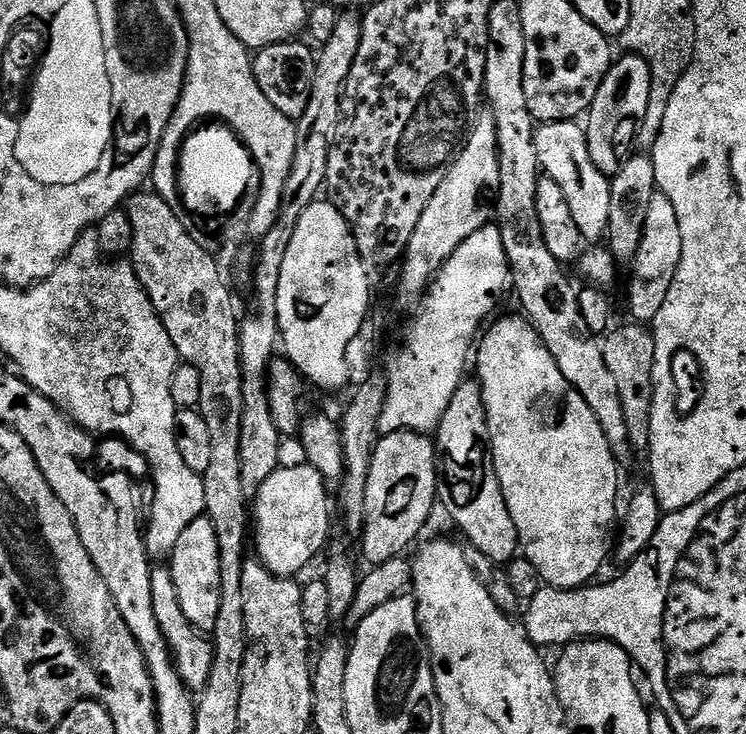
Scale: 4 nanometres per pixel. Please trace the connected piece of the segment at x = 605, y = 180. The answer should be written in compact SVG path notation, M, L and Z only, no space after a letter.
M560 120L556 124L540 124L536 130L536 149L538 162L543 175L558 182L566 203L570 206L574 223L584 235L585 241L603 241L608 234L610 222L610 186L611 179L594 166L594 158L590 156L588 133L579 123L571 120Z

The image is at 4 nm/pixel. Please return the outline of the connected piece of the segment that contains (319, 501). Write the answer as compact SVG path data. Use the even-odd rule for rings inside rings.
M299 462L293 468L281 466L266 482L262 482L254 492L254 548L260 563L265 564L276 576L285 578L299 577L299 572L325 551L329 543L328 536L328 488L329 485L306 462Z

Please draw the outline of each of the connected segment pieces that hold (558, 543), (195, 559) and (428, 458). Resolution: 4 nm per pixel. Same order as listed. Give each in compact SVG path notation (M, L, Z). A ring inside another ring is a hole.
M520 314L504 316L497 324L491 324L487 325L486 331L479 337L478 347L474 352L474 372L476 368L475 375L478 377L480 393L486 406L488 442L494 458L494 470L498 474L498 482L502 486L502 494L506 498L510 518L514 518L514 526L518 530L520 552L523 559L531 562L534 570L538 570L541 581L549 588L582 588L591 585L599 577L596 575L599 574L600 567L607 562L608 556L610 560L610 553L614 548L614 529L618 524L616 495L620 492L620 476L616 473L618 461L610 450L610 442L606 442L606 434L602 426L598 426L598 418L594 418L590 406L586 406L586 398L582 398L582 394L578 394L578 390L574 390L574 386L570 386L570 382L562 378L562 370L558 370L558 362L554 362L550 350L546 350L536 327Z
M207 515L199 516L190 525L170 557L174 586L178 589L178 602L182 611L186 618L190 618L191 624L205 634L211 634L214 630L222 606L218 558L218 534L214 534L214 526Z
M422 432L383 434L376 441L366 482L364 515L364 556L375 566L403 557L420 536L436 508L439 469L436 445L431 435Z

